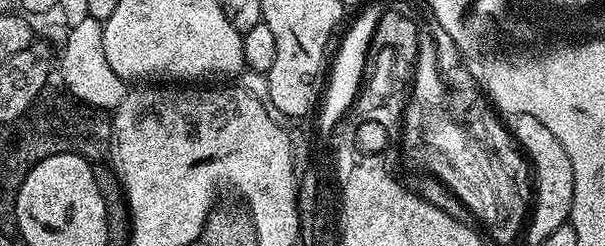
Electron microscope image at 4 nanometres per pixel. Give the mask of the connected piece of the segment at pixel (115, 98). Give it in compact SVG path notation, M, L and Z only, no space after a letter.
M91 17L83 20L83 24L68 27L65 51L59 54L59 74L61 70L61 78L66 86L64 89L77 101L112 112L125 99L127 83L125 79L115 76L111 64L107 64L107 52L103 52L104 31L104 25Z

